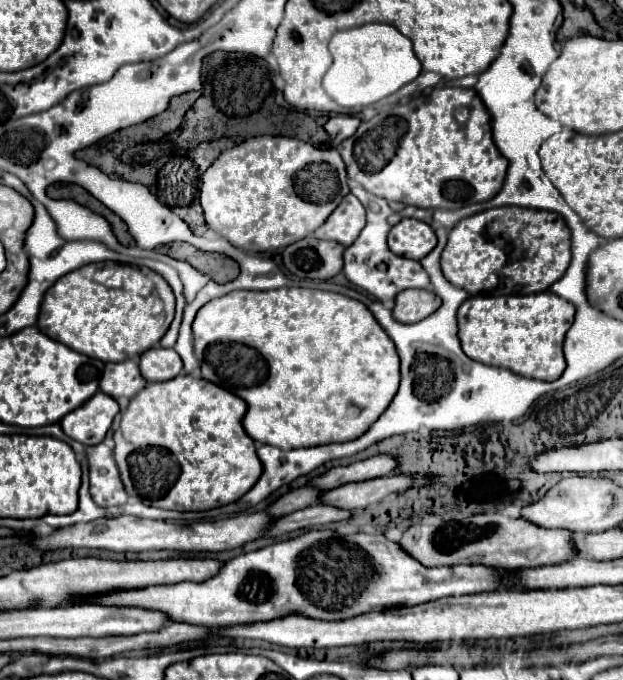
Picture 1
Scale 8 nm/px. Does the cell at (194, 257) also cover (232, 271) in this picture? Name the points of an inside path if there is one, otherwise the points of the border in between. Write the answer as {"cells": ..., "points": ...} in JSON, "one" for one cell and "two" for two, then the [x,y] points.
{"cells":"one","points":[[213,267]]}

